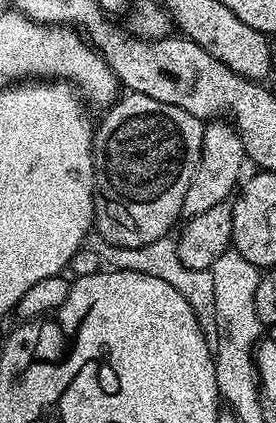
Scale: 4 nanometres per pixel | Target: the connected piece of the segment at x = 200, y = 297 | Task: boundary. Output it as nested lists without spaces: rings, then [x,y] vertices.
[[[98,233],[89,234],[84,243],[84,248],[94,251],[99,256],[101,263],[109,269],[135,271],[139,274],[151,275],[165,283],[170,283],[185,299],[196,313],[197,322],[207,344],[207,349],[217,353],[219,347],[218,328],[215,322],[215,283],[212,282],[208,269],[193,269],[185,267],[179,259],[176,240],[170,236],[155,240],[144,247],[125,248],[111,245]]]

